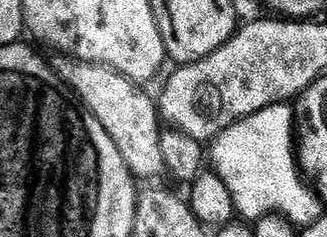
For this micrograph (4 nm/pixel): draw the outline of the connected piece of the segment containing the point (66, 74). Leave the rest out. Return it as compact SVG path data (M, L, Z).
M68 56L60 59L55 69L65 81L65 85L77 95L85 105L107 128L107 136L115 140L115 148L119 148L119 156L129 165L129 170L138 179L153 178L156 174L166 173L165 157L161 147L163 119L159 113L158 103L149 94L144 94L138 83L132 82L110 66L100 66L94 62L74 60Z

